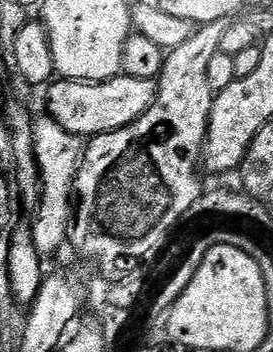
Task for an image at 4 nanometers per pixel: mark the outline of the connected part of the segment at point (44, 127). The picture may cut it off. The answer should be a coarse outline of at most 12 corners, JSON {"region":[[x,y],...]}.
{"region":[[34,122],[42,195],[32,220],[44,258],[68,244],[84,140]]}

